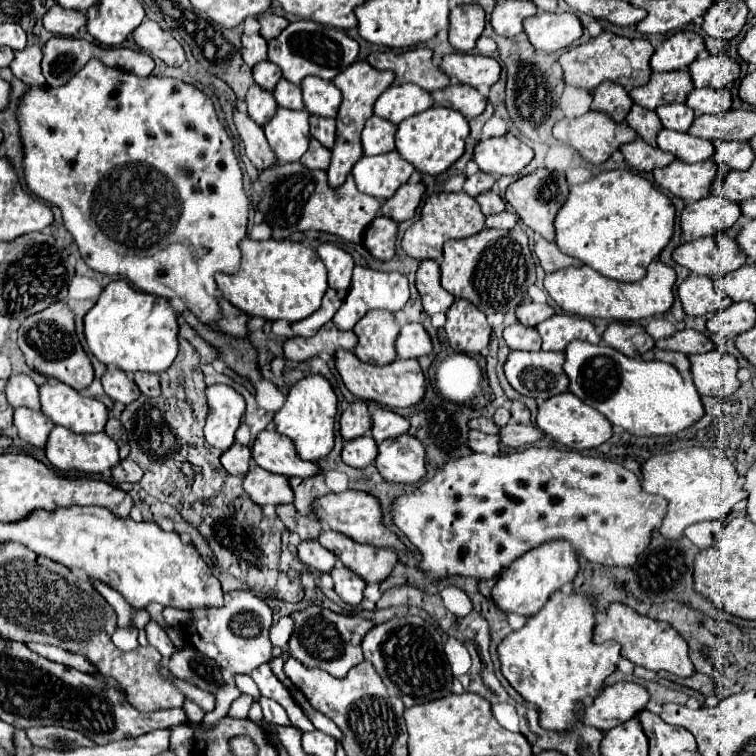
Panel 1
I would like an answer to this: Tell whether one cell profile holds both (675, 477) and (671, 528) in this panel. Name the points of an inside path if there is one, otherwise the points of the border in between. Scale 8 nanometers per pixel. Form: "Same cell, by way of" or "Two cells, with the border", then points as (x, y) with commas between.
Same cell, by way of (681, 504)

